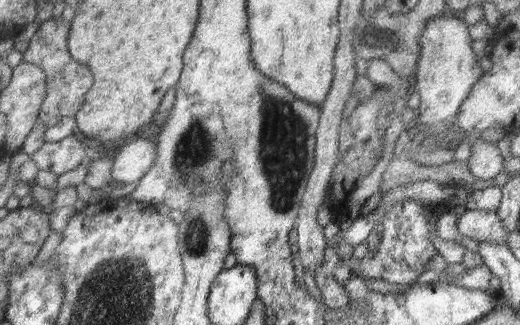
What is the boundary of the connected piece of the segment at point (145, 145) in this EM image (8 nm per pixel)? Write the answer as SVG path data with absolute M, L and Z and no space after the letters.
M130 138L121 143L121 149L112 158L113 179L122 184L141 181L155 165L157 140L149 138Z

